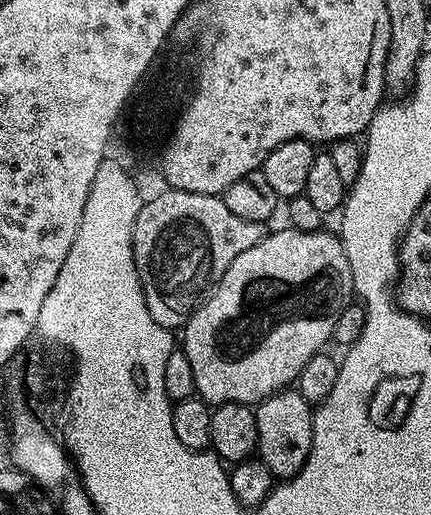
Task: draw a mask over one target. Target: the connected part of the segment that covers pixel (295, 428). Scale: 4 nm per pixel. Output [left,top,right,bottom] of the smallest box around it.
[255,389,313,480]

